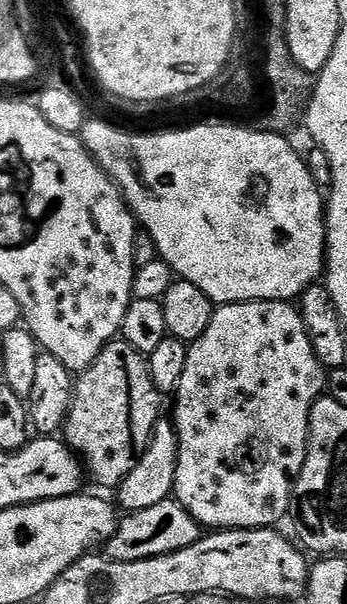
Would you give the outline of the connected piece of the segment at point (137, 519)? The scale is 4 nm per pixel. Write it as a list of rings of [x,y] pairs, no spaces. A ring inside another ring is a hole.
[[[169,499],[154,503],[154,507],[146,507],[137,513],[121,516],[114,535],[106,542],[106,553],[111,560],[122,563],[154,559],[190,547],[200,540],[201,536],[202,526],[178,502]]]

